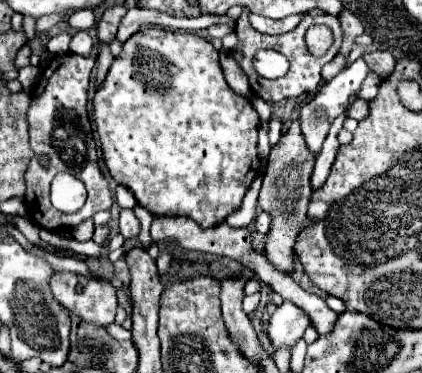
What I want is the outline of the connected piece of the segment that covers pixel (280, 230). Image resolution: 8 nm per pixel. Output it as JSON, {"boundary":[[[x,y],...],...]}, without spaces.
{"boundary":[[[296,120],[282,134],[280,142],[276,146],[272,146],[272,150],[270,150],[270,158],[268,158],[260,198],[258,198],[258,206],[262,210],[270,212],[274,218],[268,238],[266,238],[268,260],[282,272],[290,272],[294,268],[292,242],[296,240],[296,230],[300,230],[300,226],[304,226],[308,222],[306,208],[308,208],[310,194],[312,194],[310,174],[314,170],[314,162],[316,162],[316,154],[308,150],[306,140],[300,130],[300,120]]]}

